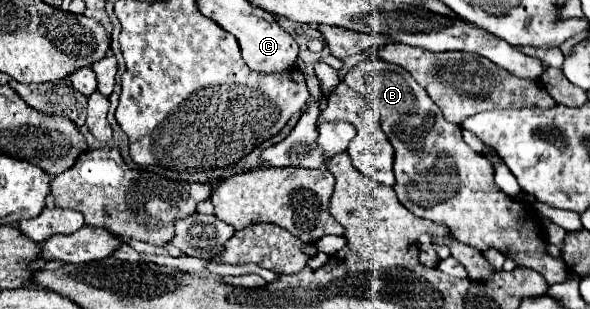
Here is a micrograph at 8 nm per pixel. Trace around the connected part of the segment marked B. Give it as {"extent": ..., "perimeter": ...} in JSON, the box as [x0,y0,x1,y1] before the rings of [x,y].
{"extent":[344,59,566,285],"perimeter":[[[366,59],[346,73],[344,83],[380,113],[382,129],[396,151],[394,191],[406,209],[416,217],[446,225],[450,237],[480,251],[496,247],[502,253],[510,253],[518,265],[540,271],[548,285],[566,279],[566,263],[546,253],[542,223],[538,223],[540,219],[536,219],[536,213],[522,201],[506,199],[502,191],[490,187],[494,169],[486,163],[486,157],[464,143],[462,129],[442,117],[440,107],[432,103],[428,93],[406,73],[406,69],[382,59]]]}

